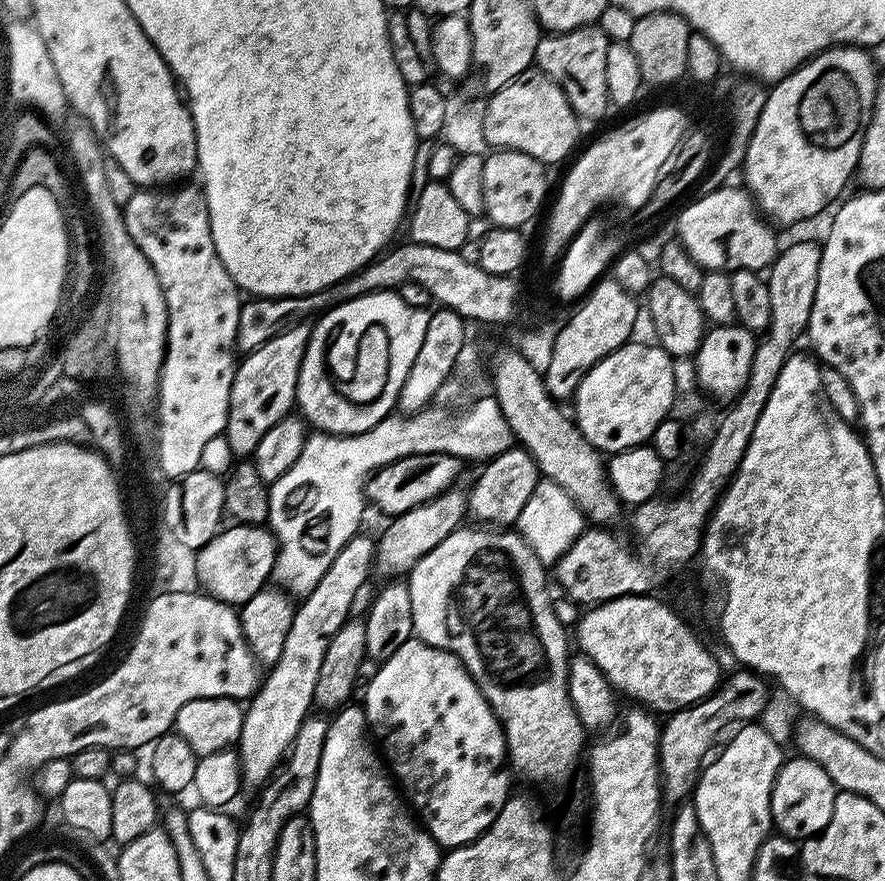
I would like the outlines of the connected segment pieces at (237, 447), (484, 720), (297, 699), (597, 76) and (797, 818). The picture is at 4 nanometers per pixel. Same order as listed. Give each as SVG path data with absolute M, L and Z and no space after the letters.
M305 322L285 328L270 342L262 342L237 363L234 382L230 388L230 410L224 435L230 442L233 457L248 458L255 452L266 430L293 411L298 386L298 370L310 342L312 324Z
M419 638L406 641L377 668L380 669L373 674L364 692L362 707L371 735L395 783L414 809L419 823L441 849L451 850L469 844L491 826L494 818L498 818L510 795L508 743L504 741L500 719L460 659L440 648L432 648Z
M368 534L352 536L350 542L338 550L334 562L330 562L330 570L322 574L318 586L296 604L296 614L282 646L282 654L278 654L278 662L267 669L259 691L244 708L238 755L240 779L245 789L263 789L283 764L298 734L298 726L308 719L313 707L312 695L326 648L339 628L353 615L352 603L363 590L368 575L373 575L375 562L376 540Z
M599 26L575 28L569 32L541 35L534 61L535 67L546 73L566 94L566 102L581 121L596 120L610 109L606 90L606 50L610 41Z
M797 755L796 760L785 759L780 765L772 791L772 823L781 836L803 842L818 835L834 814L834 798L838 791L830 774L818 766L818 762Z

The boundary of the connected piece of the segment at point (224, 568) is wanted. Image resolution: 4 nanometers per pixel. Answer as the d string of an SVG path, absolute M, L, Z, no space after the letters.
M229 525L225 527L214 539L211 539L206 546L197 549L195 560L195 581L202 584L207 595L215 597L225 604L242 606L249 601L254 594L263 589L271 579L278 546L276 536L271 529L263 525Z

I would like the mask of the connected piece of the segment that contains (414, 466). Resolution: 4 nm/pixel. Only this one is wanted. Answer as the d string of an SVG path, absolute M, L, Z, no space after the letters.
M430 453L425 456L407 456L379 468L368 478L366 496L378 510L388 517L400 516L403 512L414 510L414 506L433 500L447 488L453 487L460 476L462 460L446 453Z

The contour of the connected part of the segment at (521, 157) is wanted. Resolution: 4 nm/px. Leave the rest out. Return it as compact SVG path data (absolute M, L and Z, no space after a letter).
M492 150L484 156L482 170L482 194L484 195L484 216L492 219L498 228L523 229L540 212L544 195L548 192L548 176L545 165L530 158L530 154Z

